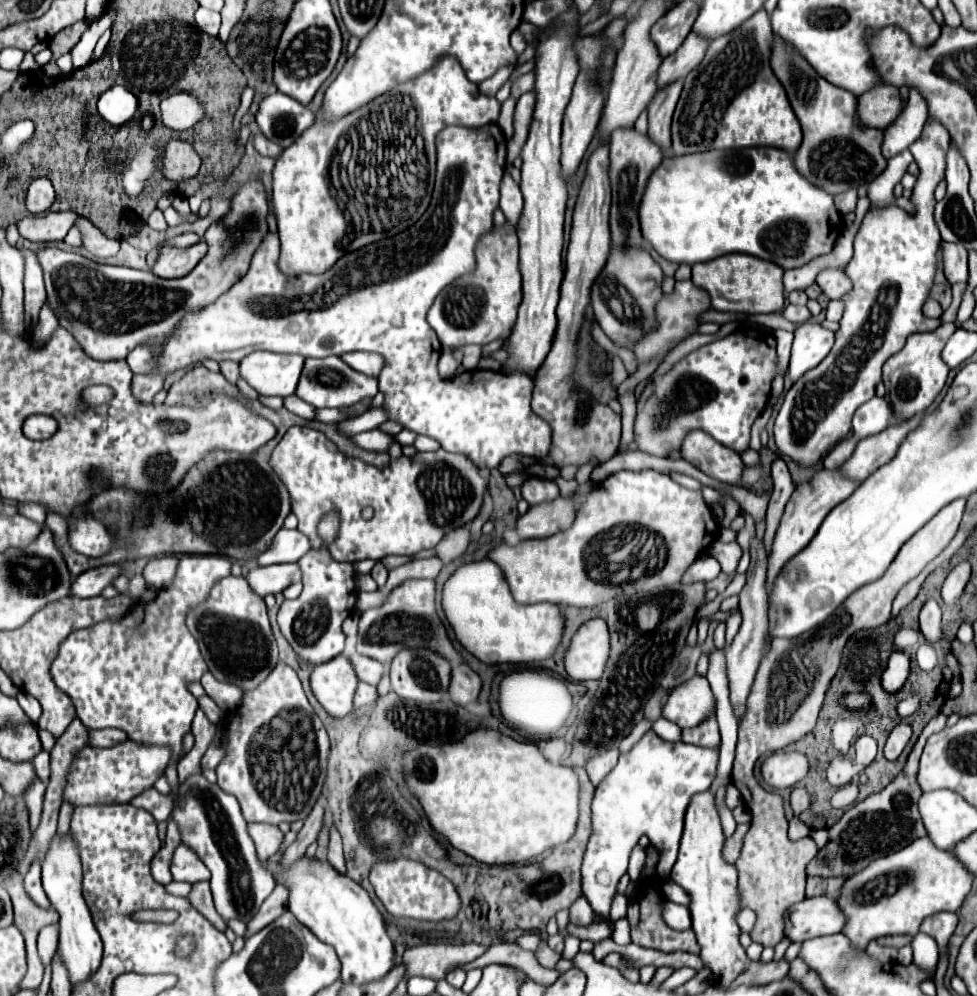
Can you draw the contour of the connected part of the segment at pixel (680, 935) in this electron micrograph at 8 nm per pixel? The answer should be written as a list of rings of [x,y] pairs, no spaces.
[[[652,874],[652,876],[640,876],[638,880],[638,894],[640,894],[640,922],[636,926],[630,928],[630,938],[634,944],[642,946],[642,948],[654,948],[654,950],[660,950],[660,952],[692,952],[692,954],[698,954],[700,952],[700,946],[692,929],[678,931],[672,930],[666,926],[664,918],[662,918],[662,906],[666,902],[664,894],[660,894],[660,886],[662,886],[662,878],[658,874]]]

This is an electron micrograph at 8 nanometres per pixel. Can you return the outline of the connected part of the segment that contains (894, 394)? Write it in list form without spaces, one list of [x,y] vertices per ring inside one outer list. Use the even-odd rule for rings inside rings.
[[[944,322],[934,332],[910,334],[904,348],[886,360],[882,370],[882,382],[886,386],[886,392],[888,392],[886,400],[892,406],[896,422],[924,414],[924,410],[934,402],[938,392],[944,388],[948,378],[948,366],[942,360],[940,352],[944,344],[948,342],[948,338],[954,334],[954,330],[956,330],[954,324]]]

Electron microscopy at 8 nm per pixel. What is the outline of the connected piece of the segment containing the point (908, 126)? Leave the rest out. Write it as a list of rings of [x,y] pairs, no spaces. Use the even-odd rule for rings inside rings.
[[[910,90],[910,100],[908,106],[904,108],[904,114],[896,118],[892,126],[884,128],[884,146],[882,146],[884,158],[890,160],[892,156],[906,150],[912,142],[916,142],[926,124],[926,118],[928,118],[926,100],[916,90]]]

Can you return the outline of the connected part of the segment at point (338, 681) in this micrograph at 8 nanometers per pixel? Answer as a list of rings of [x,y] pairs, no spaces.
[[[344,654],[328,660],[326,664],[314,666],[310,676],[314,698],[334,718],[346,718],[354,710],[352,698],[356,686],[356,672]]]

